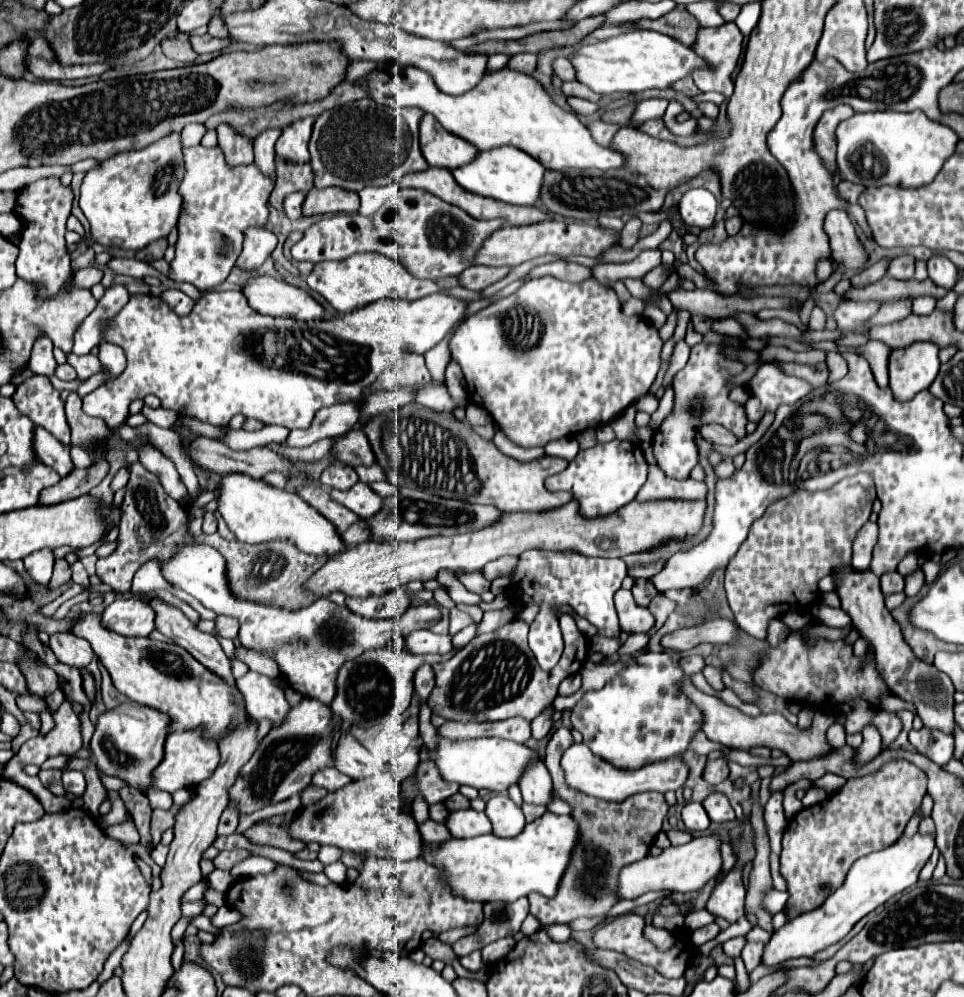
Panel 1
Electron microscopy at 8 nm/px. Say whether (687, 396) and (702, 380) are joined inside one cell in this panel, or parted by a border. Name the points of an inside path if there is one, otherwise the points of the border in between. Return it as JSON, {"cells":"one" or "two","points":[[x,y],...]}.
{"cells":"one","points":[[694,385]]}

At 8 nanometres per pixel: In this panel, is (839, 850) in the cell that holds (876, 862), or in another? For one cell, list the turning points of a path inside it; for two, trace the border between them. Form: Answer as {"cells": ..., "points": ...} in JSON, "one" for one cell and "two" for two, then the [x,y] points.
{"cells":"two","points":[[797,918],[800,914],[811,912],[824,904],[828,896],[831,896],[844,884],[850,868],[860,858],[892,846],[903,835]]}

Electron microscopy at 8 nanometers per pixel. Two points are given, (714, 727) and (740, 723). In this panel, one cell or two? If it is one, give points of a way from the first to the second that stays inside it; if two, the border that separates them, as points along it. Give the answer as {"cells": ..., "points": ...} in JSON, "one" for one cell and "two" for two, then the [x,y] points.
{"cells":"one","points":[[727,731]]}

